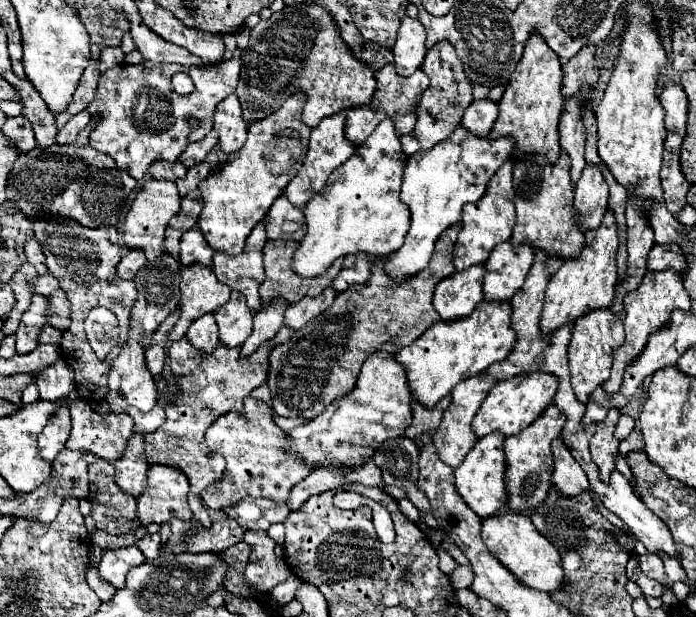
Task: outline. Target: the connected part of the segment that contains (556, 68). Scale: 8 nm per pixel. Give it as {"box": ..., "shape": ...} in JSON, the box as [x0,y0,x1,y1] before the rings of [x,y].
{"box":[489,33,563,165],"shape":[[[537,33],[531,35],[531,39],[525,45],[525,53],[511,75],[509,85],[505,87],[503,99],[499,101],[499,117],[489,133],[491,139],[499,139],[509,135],[515,141],[515,151],[511,153],[511,159],[521,159],[529,155],[545,155],[551,165],[561,155],[559,149],[559,117],[563,113],[563,95],[561,95],[561,61],[555,57],[555,53],[547,47],[545,41]]]}

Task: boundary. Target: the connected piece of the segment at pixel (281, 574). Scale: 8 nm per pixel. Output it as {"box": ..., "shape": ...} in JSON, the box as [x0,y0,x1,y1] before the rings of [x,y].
{"box":[245,531,291,589],"shape":[[[247,531],[245,543],[251,545],[251,563],[245,571],[247,585],[255,589],[273,589],[275,585],[283,583],[291,571],[287,569],[281,559],[275,555],[275,541],[265,531]]]}

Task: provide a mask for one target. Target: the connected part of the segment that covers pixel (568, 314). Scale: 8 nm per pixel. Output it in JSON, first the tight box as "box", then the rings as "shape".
{"box":[539,211,619,337],"shape":[[[607,211],[601,225],[595,231],[585,233],[585,247],[583,247],[581,257],[577,257],[575,261],[565,261],[561,269],[549,279],[541,323],[539,323],[539,329],[545,337],[555,333],[563,325],[575,323],[579,317],[583,317],[589,311],[605,309],[611,305],[615,283],[619,279],[617,267],[613,267],[617,245],[619,245],[619,239],[617,239],[615,217],[611,211]]]}

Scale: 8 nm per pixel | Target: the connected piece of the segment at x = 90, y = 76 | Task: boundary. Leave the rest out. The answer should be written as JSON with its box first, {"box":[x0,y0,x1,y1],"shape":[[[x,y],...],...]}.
{"box":[55,59,101,129],"shape":[[[93,59],[93,61],[87,65],[87,69],[85,69],[83,75],[81,75],[81,81],[79,81],[79,87],[77,87],[77,91],[75,91],[75,95],[73,95],[71,105],[69,105],[59,117],[55,117],[57,129],[61,129],[73,115],[77,115],[77,113],[81,113],[83,109],[87,109],[87,105],[93,101],[95,89],[97,89],[97,81],[99,81],[99,73],[101,73],[97,61],[99,60]]]}

